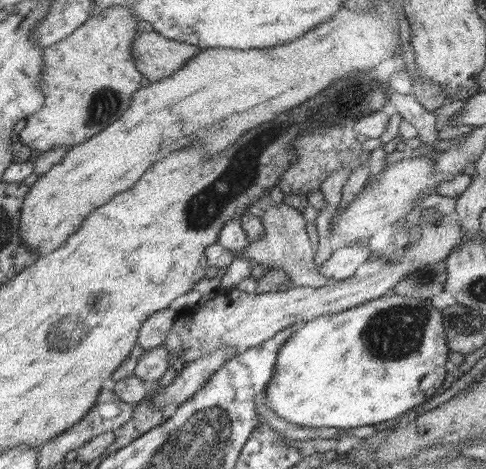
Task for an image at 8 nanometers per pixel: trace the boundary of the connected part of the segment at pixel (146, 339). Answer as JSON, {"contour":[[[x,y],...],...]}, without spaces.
{"contour":[[[170,308],[160,310],[156,314],[152,314],[138,331],[137,344],[143,351],[152,350],[162,346],[166,342],[169,328],[174,325],[178,314],[174,313]]]}

